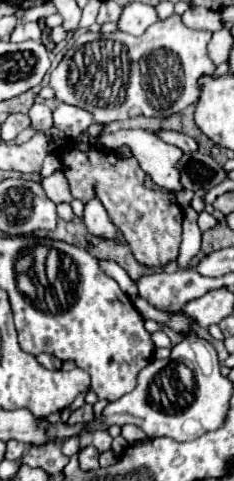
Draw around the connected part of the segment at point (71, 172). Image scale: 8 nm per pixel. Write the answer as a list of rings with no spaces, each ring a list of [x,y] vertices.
[[[69,139],[55,153],[61,163],[59,169],[69,183],[71,195],[83,203],[97,197],[141,265],[157,269],[177,261],[183,209],[179,207],[175,193],[167,189],[145,187],[147,173],[143,173],[135,157],[121,159],[115,151],[103,149],[99,145],[91,145],[89,149],[79,149]]]

